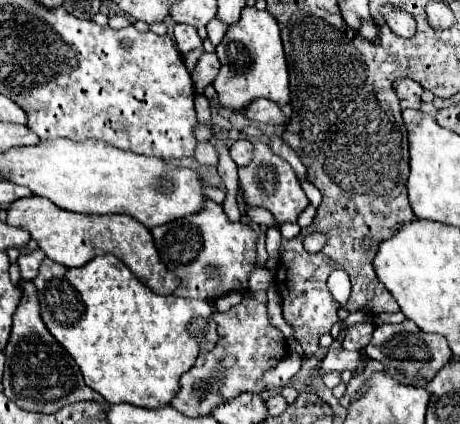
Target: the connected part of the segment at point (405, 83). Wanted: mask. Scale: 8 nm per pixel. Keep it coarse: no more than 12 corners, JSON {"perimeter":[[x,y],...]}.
{"perimeter":[[410,78],[396,80],[402,110],[420,108],[422,86]]}

